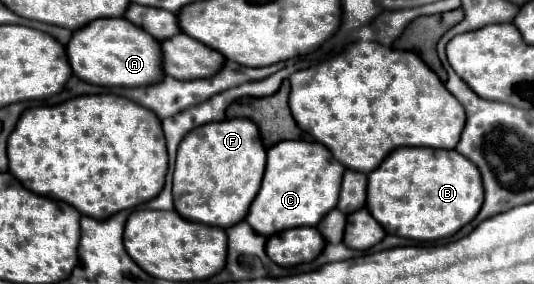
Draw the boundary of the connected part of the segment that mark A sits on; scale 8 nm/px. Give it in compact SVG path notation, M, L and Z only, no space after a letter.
M96 19L88 23L84 29L78 29L70 43L66 45L68 61L74 71L74 75L86 83L100 85L100 87L136 87L136 85L152 85L152 81L158 81L160 75L166 77L166 73L160 73L160 43L152 41L144 29L136 29L130 21L120 19Z

